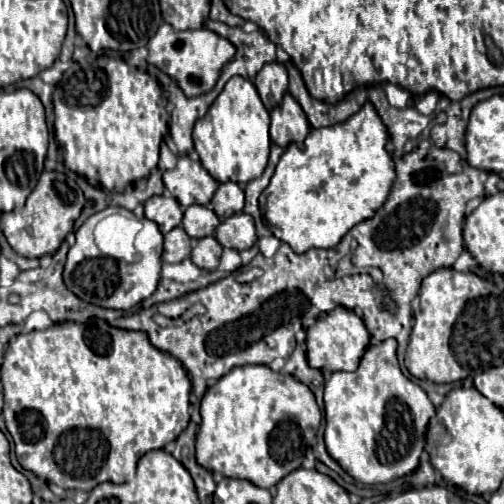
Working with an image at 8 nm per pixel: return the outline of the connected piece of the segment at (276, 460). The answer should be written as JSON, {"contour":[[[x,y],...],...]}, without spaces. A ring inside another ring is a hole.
{"contour":[[[242,365],[234,367],[228,375],[220,377],[202,397],[200,405],[200,431],[196,435],[196,459],[208,469],[222,473],[224,477],[246,479],[258,487],[272,487],[284,475],[298,469],[304,459],[310,437],[316,435],[320,425],[320,409],[316,405],[314,393],[294,377],[284,377],[274,373],[266,365]]]}

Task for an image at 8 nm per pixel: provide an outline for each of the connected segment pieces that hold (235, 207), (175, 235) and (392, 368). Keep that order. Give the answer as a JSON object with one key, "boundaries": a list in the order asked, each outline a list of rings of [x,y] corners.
{"boundaries":[[[[220,183],[218,191],[214,193],[210,207],[216,211],[220,219],[226,219],[234,213],[240,213],[245,204],[245,193],[238,183]]],[[[176,227],[168,235],[164,235],[164,251],[162,251],[164,263],[180,263],[190,257],[190,251],[192,239],[186,235],[182,227]]],[[[386,339],[364,353],[356,371],[332,373],[324,387],[324,413],[324,441],[330,457],[358,483],[376,485],[390,483],[416,469],[434,405],[422,387],[400,371],[396,339]]]]}

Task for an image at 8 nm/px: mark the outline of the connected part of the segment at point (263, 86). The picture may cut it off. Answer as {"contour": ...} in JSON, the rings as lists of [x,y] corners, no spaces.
{"contour":[[[268,63],[264,65],[256,79],[254,79],[256,91],[264,103],[264,107],[268,111],[272,111],[274,107],[280,105],[280,99],[284,97],[286,89],[288,89],[288,73],[286,67],[282,63]]]}

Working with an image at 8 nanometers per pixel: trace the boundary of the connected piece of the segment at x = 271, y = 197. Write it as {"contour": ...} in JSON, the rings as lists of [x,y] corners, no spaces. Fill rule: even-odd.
{"contour":[[[370,101],[348,121],[312,129],[302,145],[288,145],[270,185],[260,195],[260,211],[272,233],[296,253],[312,247],[332,249],[376,207],[384,205],[396,177],[386,151],[388,131]]]}

